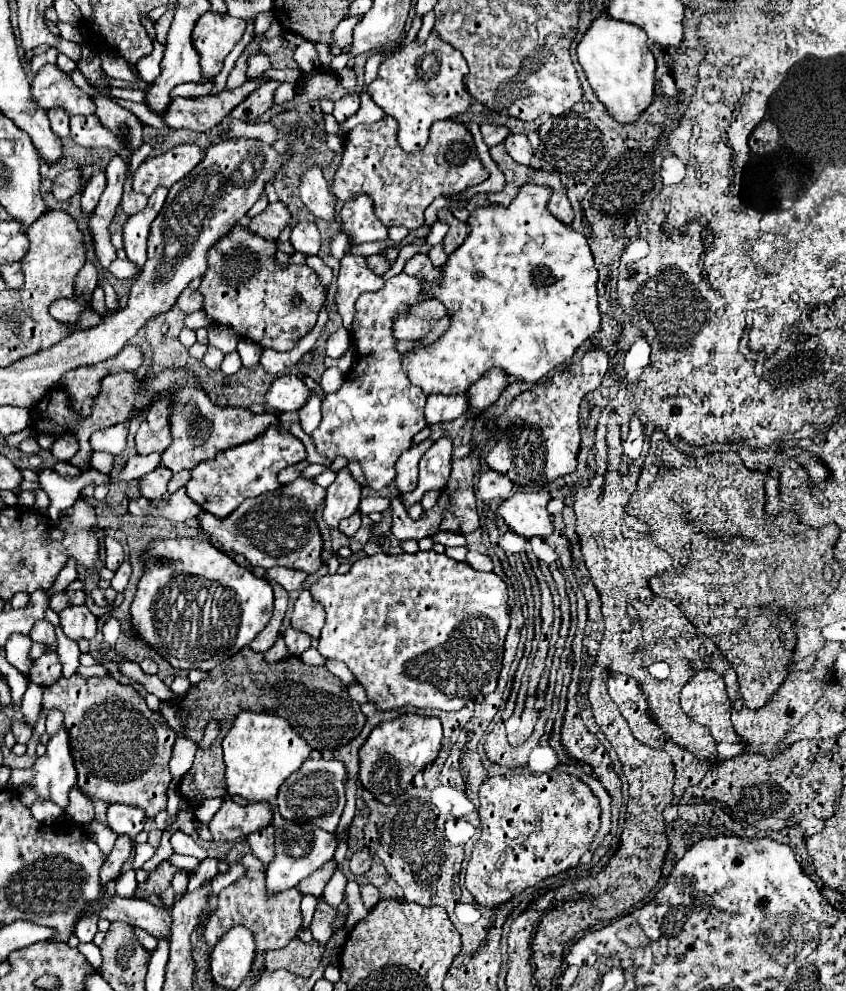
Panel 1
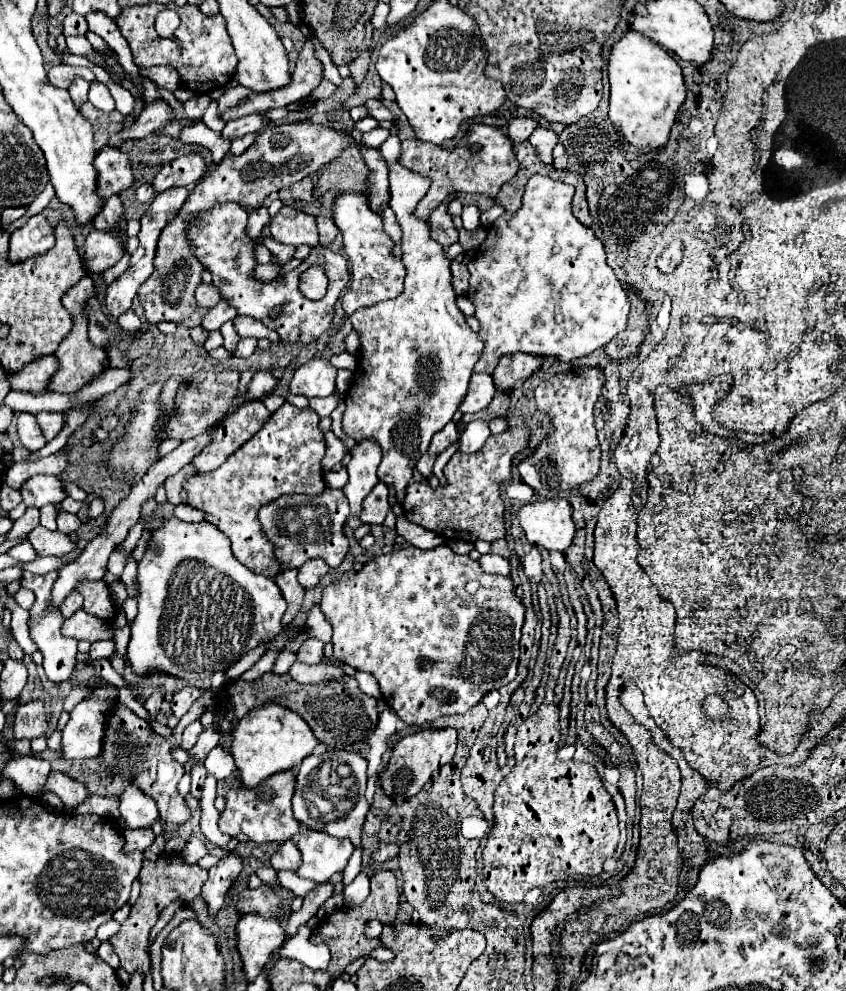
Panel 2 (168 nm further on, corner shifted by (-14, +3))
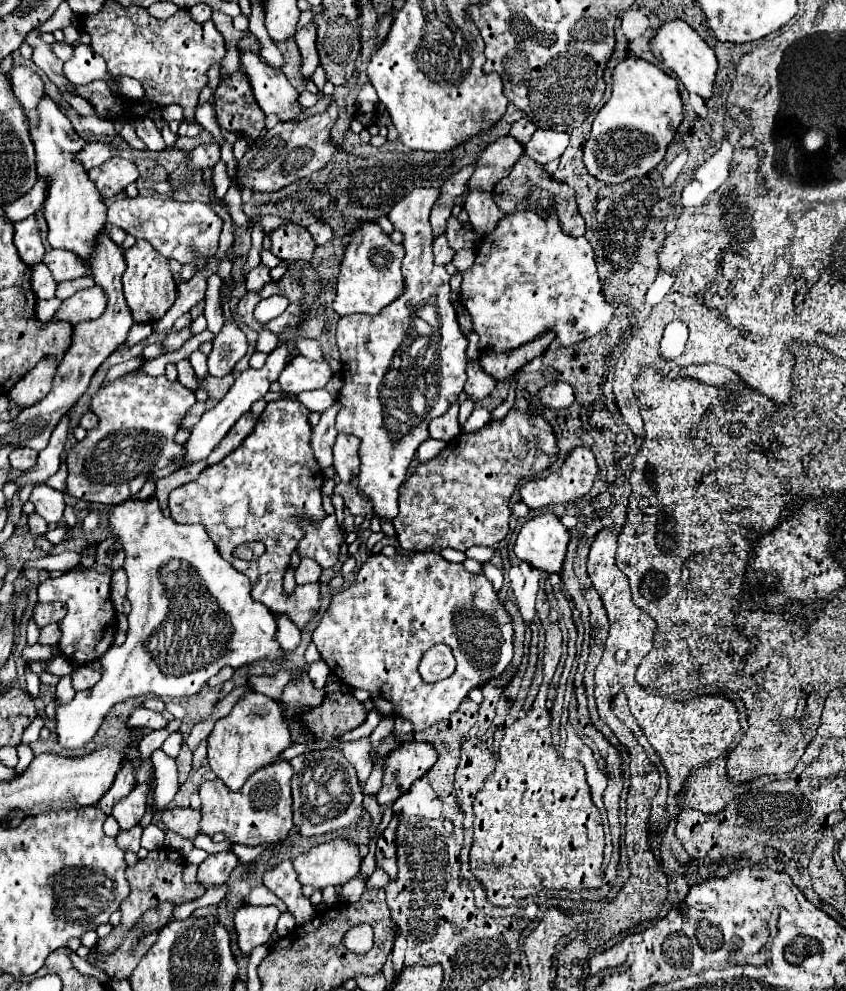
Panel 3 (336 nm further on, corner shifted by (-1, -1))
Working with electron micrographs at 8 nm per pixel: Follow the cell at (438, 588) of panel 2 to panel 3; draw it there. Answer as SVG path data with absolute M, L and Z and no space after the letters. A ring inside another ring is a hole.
M431 551L395 557L377 553L369 555L349 589L331 597L329 609L321 615L313 631L313 643L339 681L369 691L375 709L383 717L403 717L413 723L413 731L423 731L451 717L471 689L483 687L507 669L513 657L513 625L487 577L465 571L461 563L449 563ZM437 643L445 643L453 649L457 669L443 681L423 683L417 671L419 661L423 653Z

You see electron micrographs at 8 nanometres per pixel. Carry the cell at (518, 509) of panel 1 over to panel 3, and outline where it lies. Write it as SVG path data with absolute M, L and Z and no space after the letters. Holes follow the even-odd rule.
M541 513L525 521L515 541L515 555L547 573L559 573L569 543L569 531L557 515Z

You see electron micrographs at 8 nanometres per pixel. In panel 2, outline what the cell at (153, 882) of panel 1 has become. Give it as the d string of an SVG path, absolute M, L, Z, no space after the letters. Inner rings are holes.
M162 853L154 863L152 861L142 863L138 903L130 911L130 917L122 923L120 931L108 939L110 945L114 947L114 953L120 957L120 965L124 971L146 973L150 969L150 955L146 947L148 947L150 929L158 921L158 915L162 913L164 907L170 905L170 901L182 901L184 905L188 905L194 897L200 895L200 889L206 879L208 879L208 871L200 869L198 865L188 865L178 853Z

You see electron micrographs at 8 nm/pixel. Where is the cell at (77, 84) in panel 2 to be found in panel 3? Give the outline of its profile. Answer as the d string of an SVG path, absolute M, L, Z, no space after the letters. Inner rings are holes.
M31 31L25 41L35 49L31 61L33 61L57 87L65 89L71 97L77 97L77 93L75 93L75 89L73 89L73 83L63 75L63 61L53 55L51 45L47 45L47 43L43 43L43 41L39 39L39 31Z

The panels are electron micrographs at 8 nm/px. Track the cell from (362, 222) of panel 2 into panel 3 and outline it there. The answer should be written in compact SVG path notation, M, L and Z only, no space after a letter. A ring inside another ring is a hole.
M359 221L359 227L347 233L345 253L339 265L337 277L337 295L333 301L333 309L339 315L351 313L367 313L377 315L383 307L387 307L399 293L403 291L403 275L401 275L401 261L403 261L403 247L395 245L389 235L385 235L377 223L373 221Z

